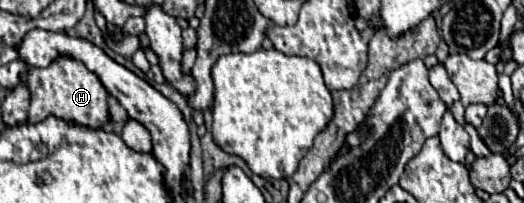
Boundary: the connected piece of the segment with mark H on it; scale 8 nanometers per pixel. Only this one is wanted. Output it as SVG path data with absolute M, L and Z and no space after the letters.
M57 57L45 69L29 69L29 91L33 91L29 121L37 123L45 119L45 115L57 115L59 119L73 119L77 123L85 123L87 127L103 127L109 121L109 105L107 91L99 77L91 73L81 61L73 57Z

